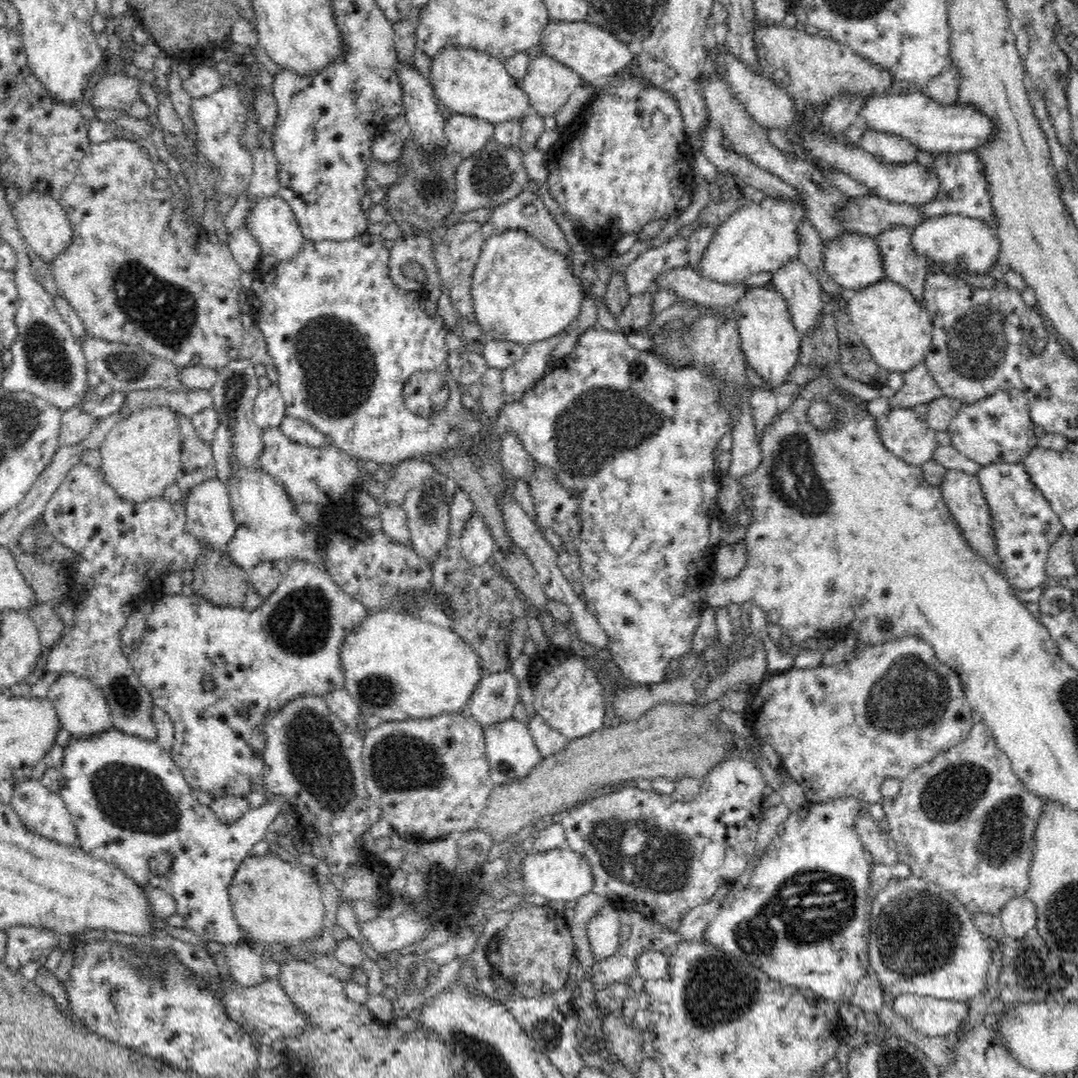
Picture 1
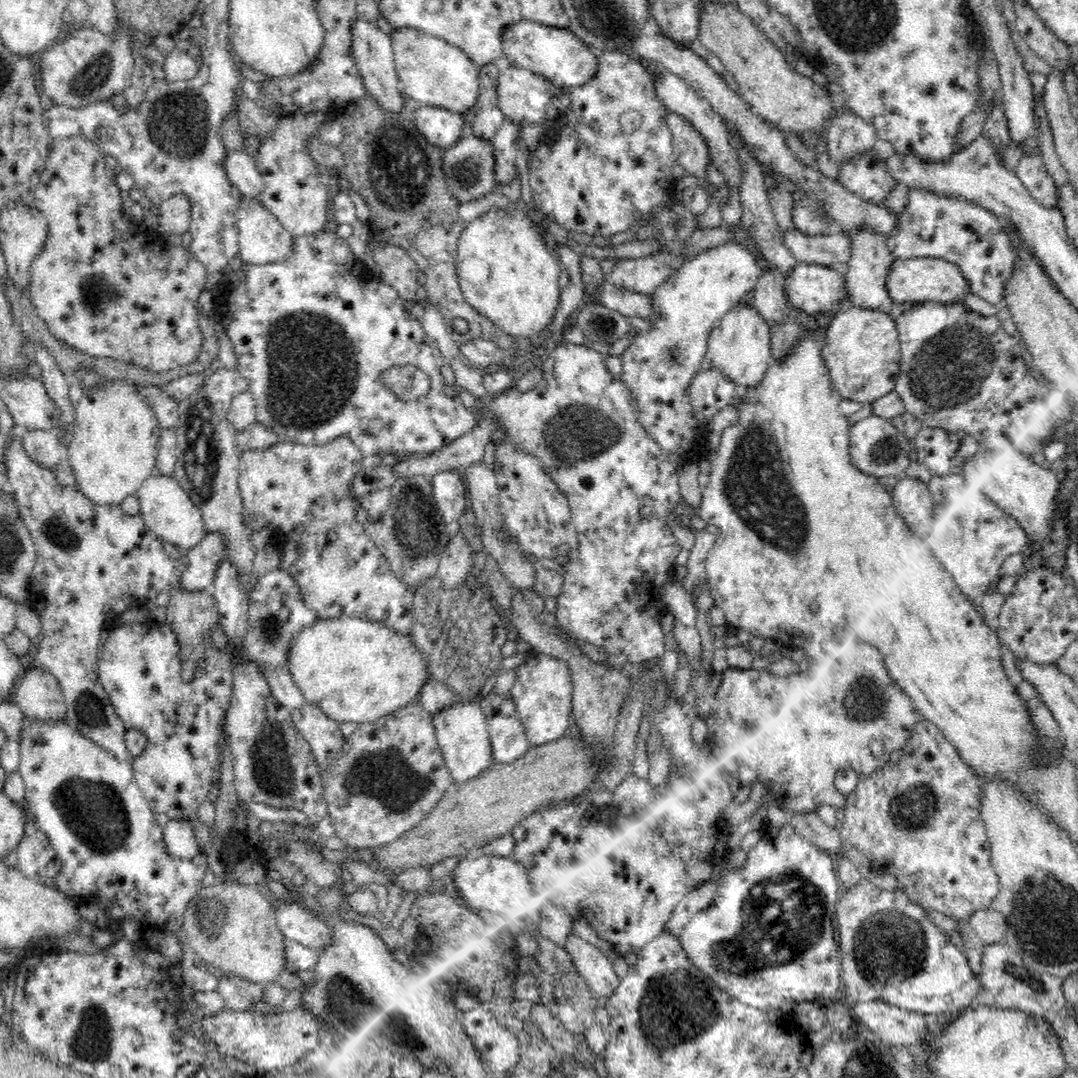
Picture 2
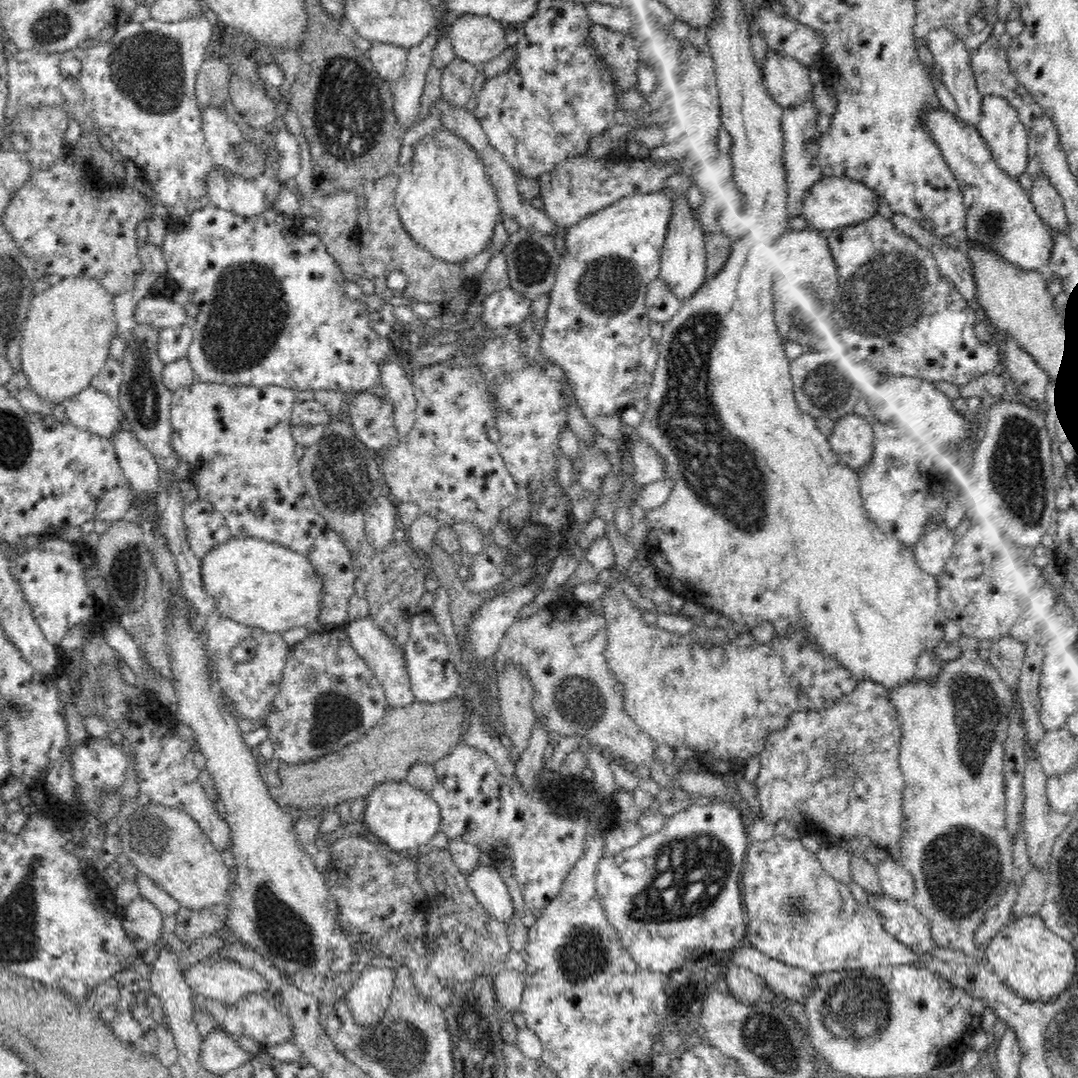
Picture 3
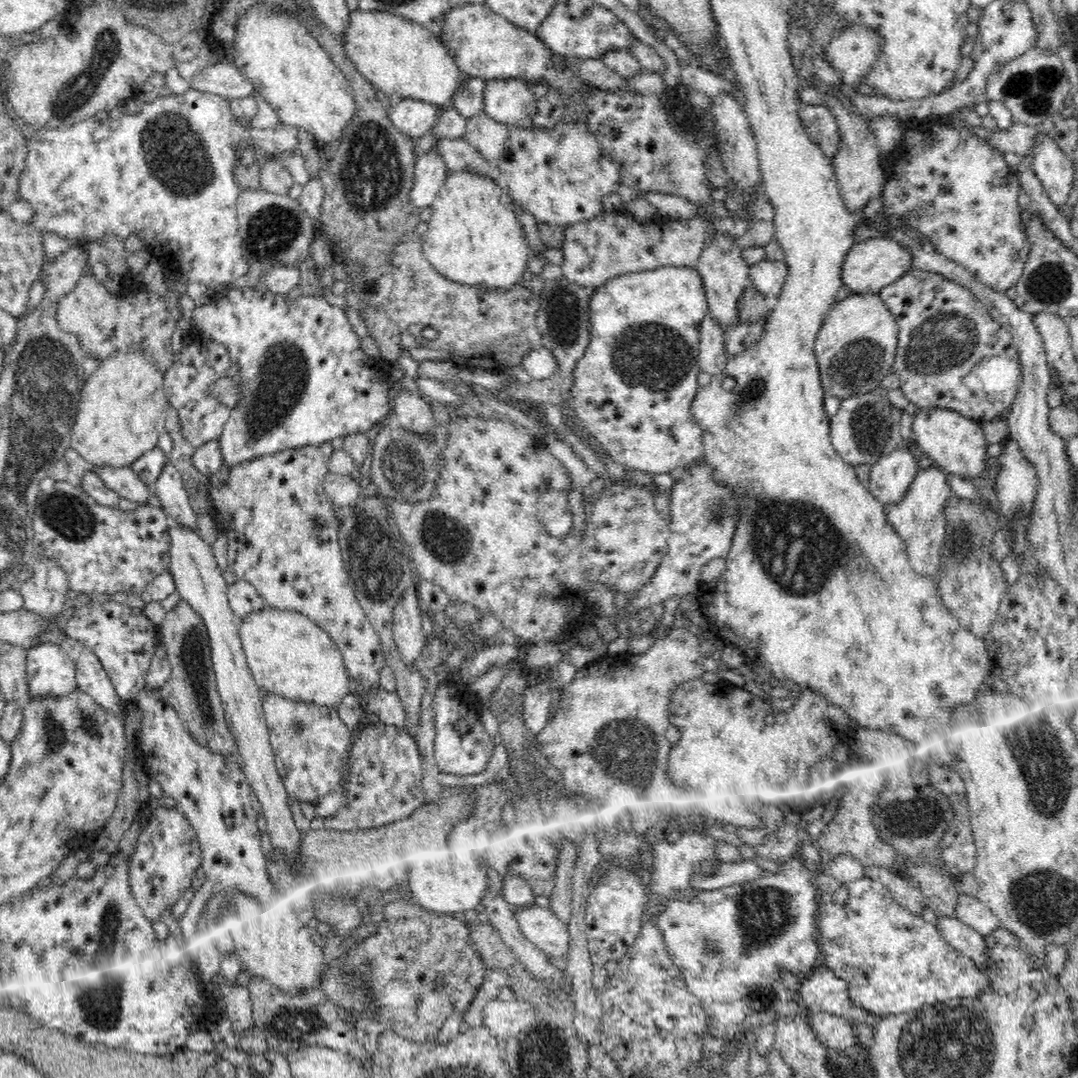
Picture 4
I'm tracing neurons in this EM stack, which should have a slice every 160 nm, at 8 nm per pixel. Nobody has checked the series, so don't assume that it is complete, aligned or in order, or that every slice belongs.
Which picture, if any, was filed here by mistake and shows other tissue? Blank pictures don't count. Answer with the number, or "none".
none

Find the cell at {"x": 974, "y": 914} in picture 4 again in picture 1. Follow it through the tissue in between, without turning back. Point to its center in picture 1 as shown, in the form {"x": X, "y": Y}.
{"x": 1019, "y": 917}

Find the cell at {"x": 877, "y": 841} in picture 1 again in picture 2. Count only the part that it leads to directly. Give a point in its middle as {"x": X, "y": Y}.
{"x": 811, "y": 827}

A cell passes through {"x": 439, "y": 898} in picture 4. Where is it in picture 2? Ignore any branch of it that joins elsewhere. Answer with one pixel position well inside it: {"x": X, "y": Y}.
{"x": 496, "y": 883}

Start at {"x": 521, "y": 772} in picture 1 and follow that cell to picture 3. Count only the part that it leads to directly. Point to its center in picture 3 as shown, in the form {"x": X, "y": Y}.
{"x": 387, "y": 662}

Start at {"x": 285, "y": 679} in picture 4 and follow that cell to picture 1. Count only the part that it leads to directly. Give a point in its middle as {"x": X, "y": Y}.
{"x": 394, "y": 667}

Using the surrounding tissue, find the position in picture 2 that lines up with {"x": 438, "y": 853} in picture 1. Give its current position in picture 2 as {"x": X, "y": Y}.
{"x": 391, "y": 859}

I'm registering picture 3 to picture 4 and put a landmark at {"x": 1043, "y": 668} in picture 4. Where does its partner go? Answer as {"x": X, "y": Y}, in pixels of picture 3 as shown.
{"x": 989, "y": 608}

